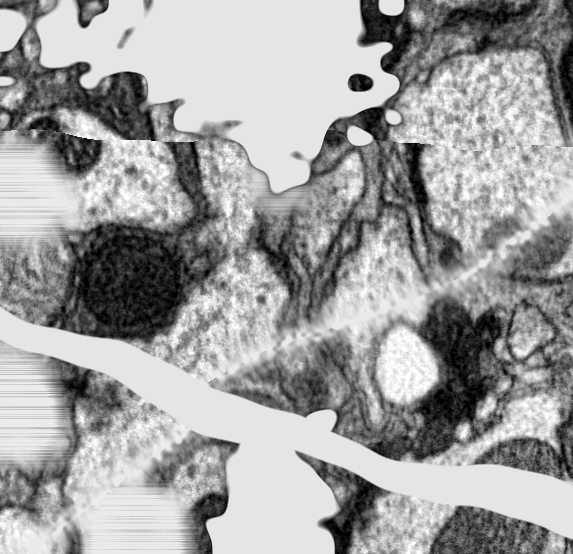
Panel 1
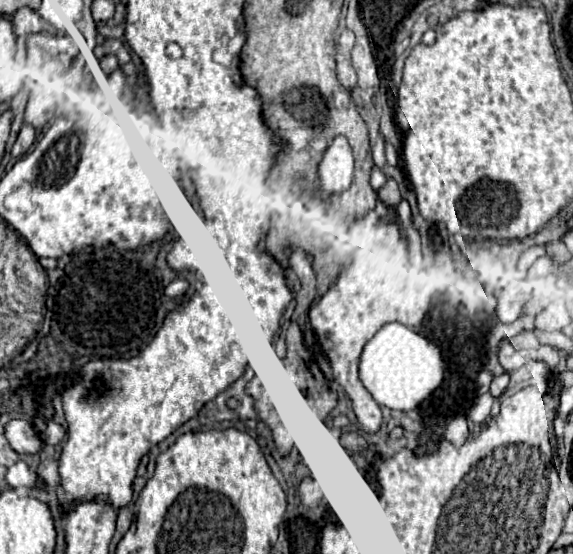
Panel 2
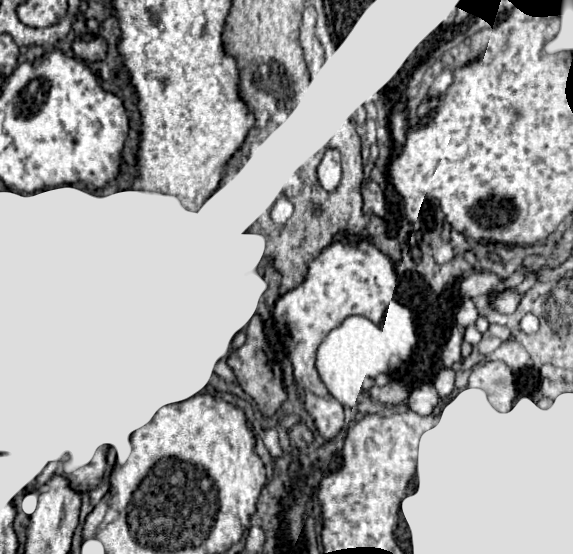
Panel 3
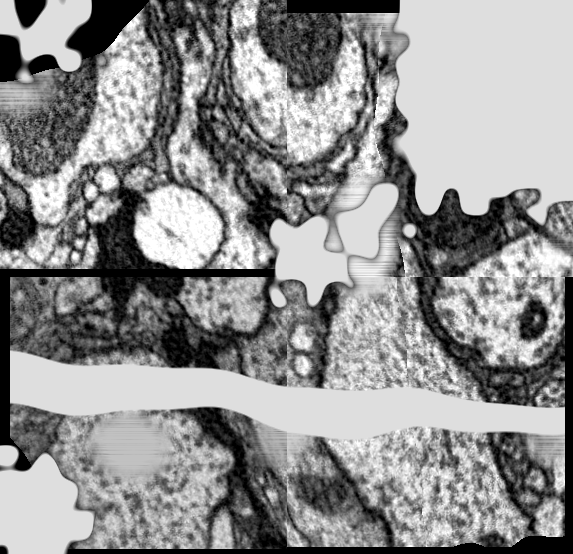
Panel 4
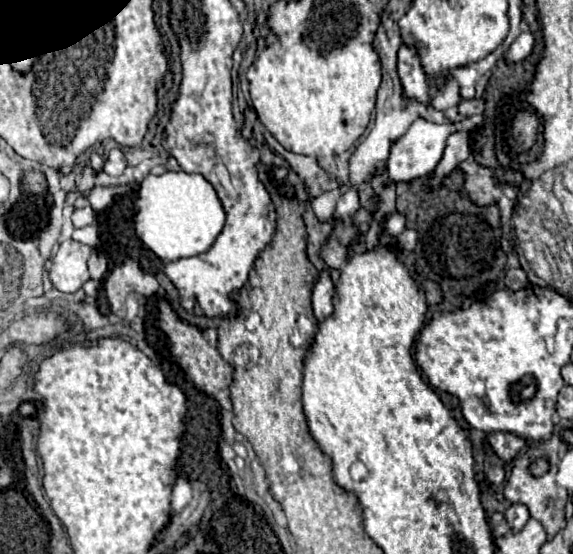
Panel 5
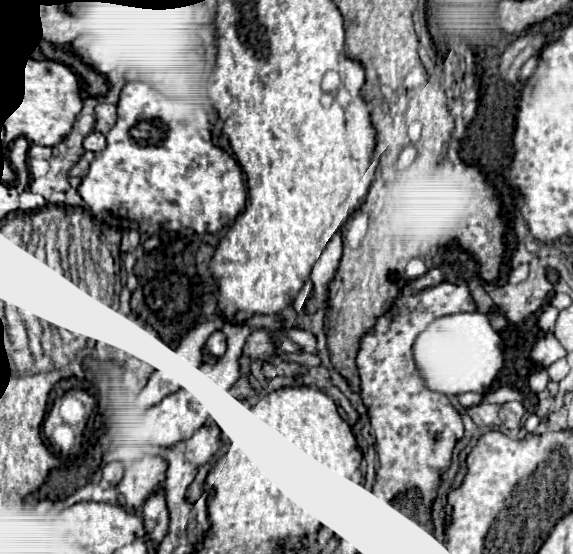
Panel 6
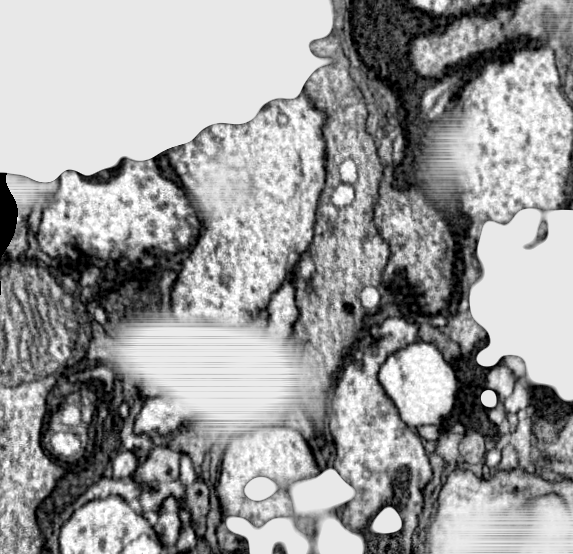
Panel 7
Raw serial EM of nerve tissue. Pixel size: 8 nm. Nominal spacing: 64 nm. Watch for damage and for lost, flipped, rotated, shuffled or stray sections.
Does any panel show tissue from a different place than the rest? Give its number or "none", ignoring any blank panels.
none

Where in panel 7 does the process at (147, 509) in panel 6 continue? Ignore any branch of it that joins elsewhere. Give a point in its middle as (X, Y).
(169, 527)

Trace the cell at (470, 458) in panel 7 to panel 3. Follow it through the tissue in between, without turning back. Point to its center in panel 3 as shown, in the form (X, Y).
(423, 401)

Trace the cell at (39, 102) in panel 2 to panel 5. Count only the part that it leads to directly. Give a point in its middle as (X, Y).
(566, 406)

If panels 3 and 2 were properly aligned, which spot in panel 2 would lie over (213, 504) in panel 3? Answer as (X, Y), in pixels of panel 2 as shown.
(237, 534)

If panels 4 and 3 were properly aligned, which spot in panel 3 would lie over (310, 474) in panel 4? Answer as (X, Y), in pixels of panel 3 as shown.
(278, 98)

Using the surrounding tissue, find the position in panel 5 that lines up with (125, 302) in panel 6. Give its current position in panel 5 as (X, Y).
(502, 226)

